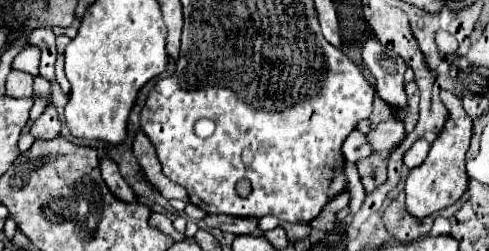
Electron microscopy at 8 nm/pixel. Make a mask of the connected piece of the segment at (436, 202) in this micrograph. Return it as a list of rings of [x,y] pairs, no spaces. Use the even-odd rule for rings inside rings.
[[[441,92],[441,100],[445,108],[449,110],[449,120],[443,128],[443,132],[433,142],[425,162],[417,168],[413,168],[405,182],[405,194],[407,194],[407,212],[415,218],[429,216],[433,212],[439,212],[451,204],[455,204],[467,190],[467,172],[465,172],[465,154],[471,144],[473,136],[473,122],[463,110],[461,100],[451,92]]]

